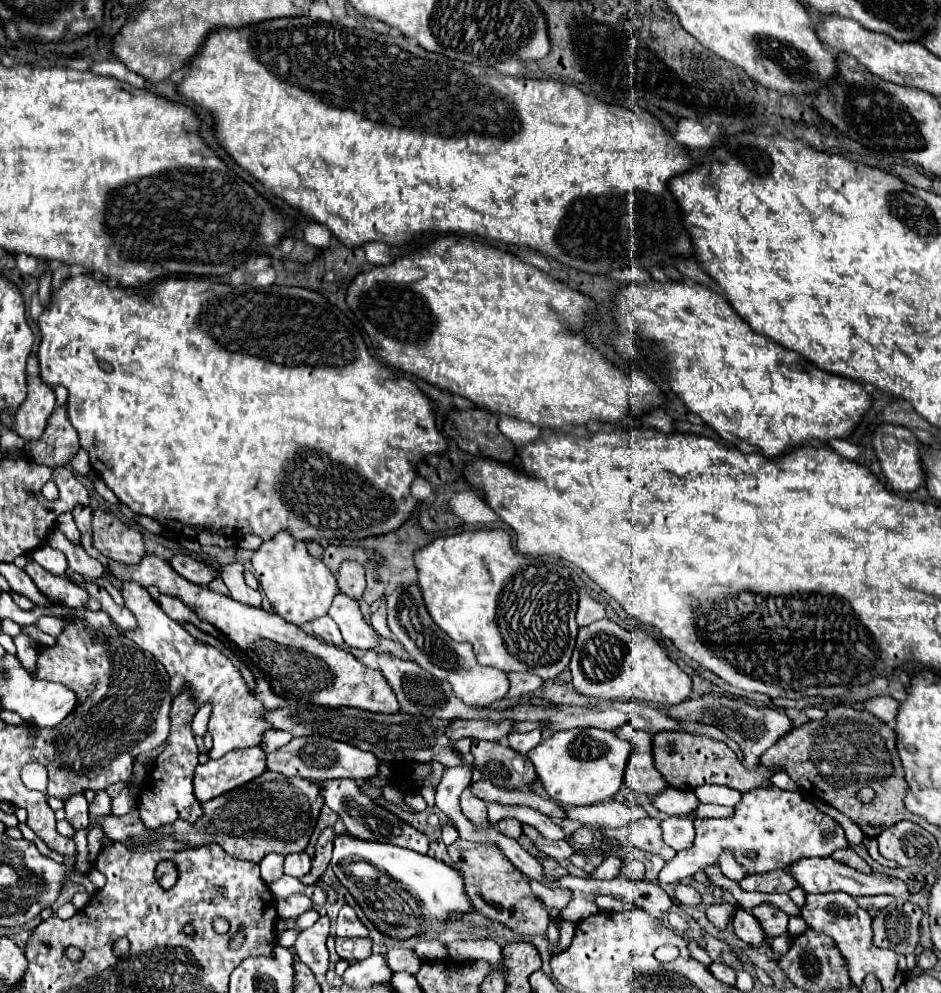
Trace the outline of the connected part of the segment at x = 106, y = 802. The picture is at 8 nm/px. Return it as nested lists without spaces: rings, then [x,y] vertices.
[[[101,790],[95,794],[93,804],[89,806],[89,816],[97,818],[97,816],[105,816],[109,812],[111,812],[111,796],[105,790]]]

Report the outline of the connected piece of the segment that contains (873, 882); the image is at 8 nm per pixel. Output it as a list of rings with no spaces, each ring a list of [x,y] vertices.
[[[803,858],[791,866],[785,868],[799,884],[799,888],[803,888],[807,894],[819,894],[819,892],[847,892],[853,898],[859,896],[877,896],[877,894],[891,894],[897,896],[901,900],[909,900],[909,890],[905,886],[903,880],[893,878],[893,876],[883,876],[883,874],[863,874],[843,862],[837,862],[833,858]]]

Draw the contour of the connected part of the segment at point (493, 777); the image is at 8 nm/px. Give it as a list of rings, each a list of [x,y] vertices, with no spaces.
[[[473,740],[471,754],[477,770],[495,786],[527,788],[527,784],[537,778],[531,760],[503,742]]]

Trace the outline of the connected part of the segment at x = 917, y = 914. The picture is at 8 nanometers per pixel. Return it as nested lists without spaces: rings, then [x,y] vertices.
[[[893,902],[873,918],[873,942],[901,954],[913,954],[919,944],[921,908],[911,902]]]

